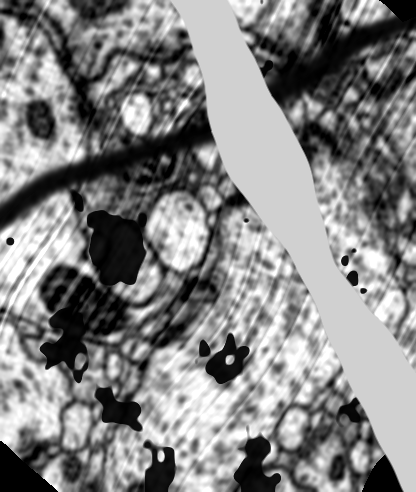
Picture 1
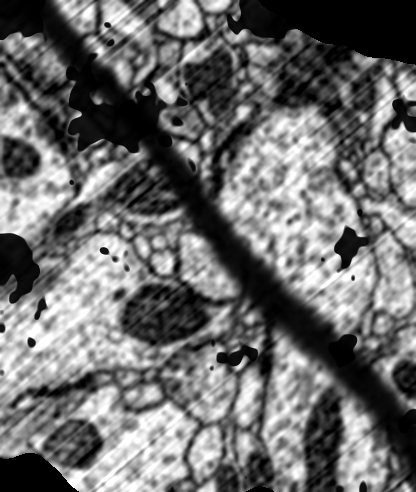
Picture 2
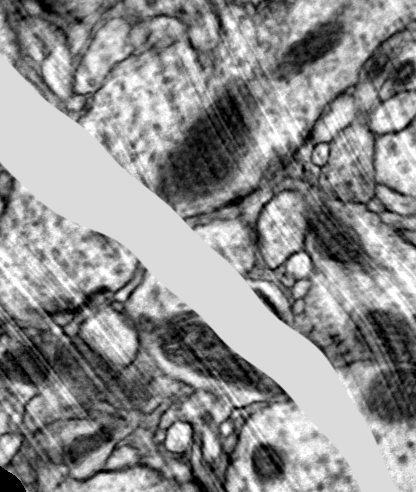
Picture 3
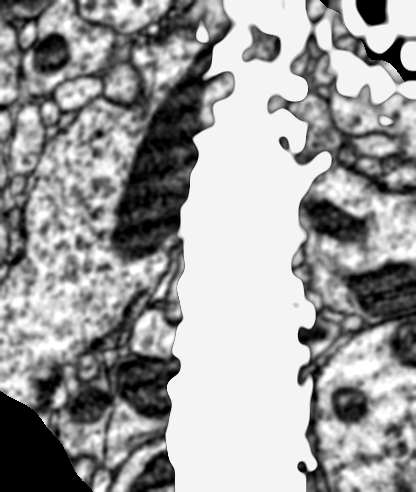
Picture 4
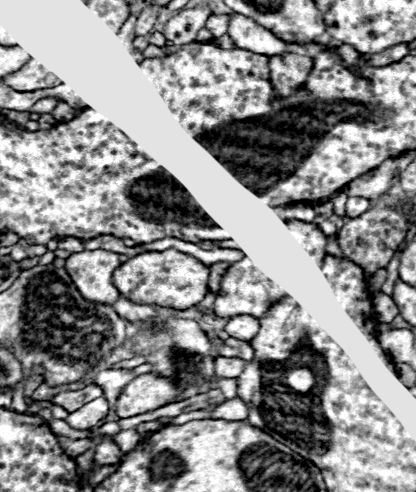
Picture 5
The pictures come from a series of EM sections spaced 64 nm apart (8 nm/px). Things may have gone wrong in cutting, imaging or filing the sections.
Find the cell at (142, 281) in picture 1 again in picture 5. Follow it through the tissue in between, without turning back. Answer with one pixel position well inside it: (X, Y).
(258, 281)

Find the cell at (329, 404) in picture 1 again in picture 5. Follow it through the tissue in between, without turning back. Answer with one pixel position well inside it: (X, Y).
(219, 25)

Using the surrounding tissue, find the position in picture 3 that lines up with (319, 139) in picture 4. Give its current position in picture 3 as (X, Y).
(356, 180)

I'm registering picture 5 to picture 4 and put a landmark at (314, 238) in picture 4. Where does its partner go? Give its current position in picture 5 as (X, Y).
(274, 330)

